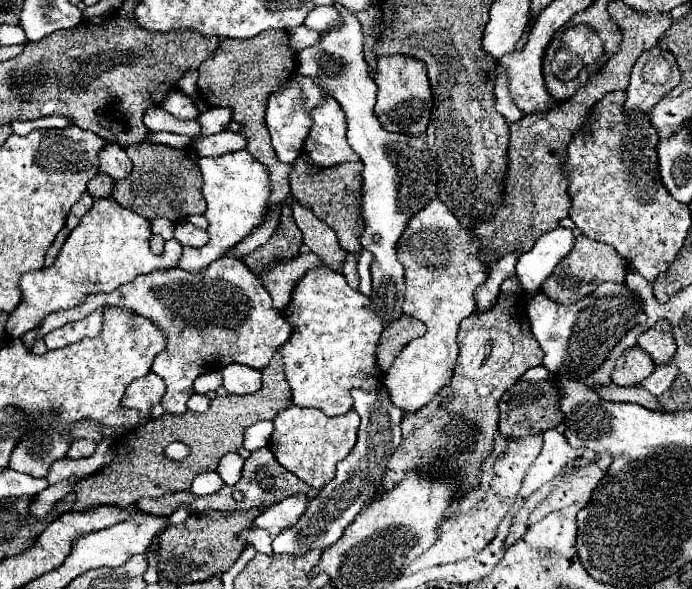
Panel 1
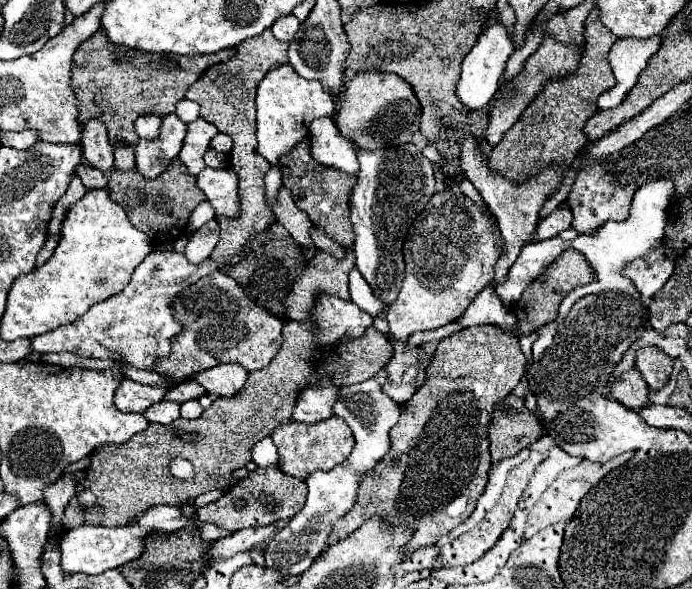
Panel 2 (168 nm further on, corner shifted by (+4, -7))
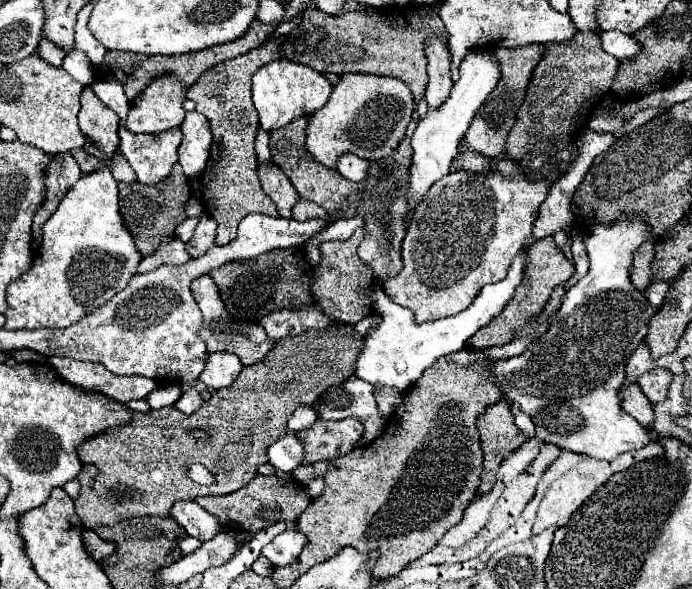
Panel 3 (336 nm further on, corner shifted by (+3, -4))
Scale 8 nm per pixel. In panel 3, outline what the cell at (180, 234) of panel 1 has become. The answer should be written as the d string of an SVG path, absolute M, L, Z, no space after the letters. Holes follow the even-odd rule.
M204 212L194 230L194 236L186 242L186 252L192 254L192 258L204 254L208 248L214 246L214 236L216 236L216 222L214 218L210 218L210 214Z

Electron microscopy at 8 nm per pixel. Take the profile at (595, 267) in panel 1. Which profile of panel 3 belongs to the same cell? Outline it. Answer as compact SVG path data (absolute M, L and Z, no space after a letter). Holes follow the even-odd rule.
M548 236L548 238L542 238L542 240L536 240L532 246L530 246L530 260L528 260L528 266L526 266L526 274L524 274L524 280L522 284L516 288L516 294L512 298L512 302L508 302L508 306L502 310L502 314L498 314L488 326L480 328L470 340L468 340L468 346L474 344L474 348L492 348L492 346L504 346L508 344L514 334L518 330L522 330L522 326L532 318L536 316L538 312L542 312L544 304L548 302L552 290L556 286L560 286L562 282L566 282L574 272L576 272L576 266L572 260L568 260L564 256L564 252L556 246L554 238Z

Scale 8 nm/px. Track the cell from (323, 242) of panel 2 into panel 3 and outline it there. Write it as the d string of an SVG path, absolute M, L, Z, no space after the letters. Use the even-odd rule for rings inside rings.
M300 198L300 200L296 202L296 206L294 206L292 218L294 218L294 220L300 220L300 222L302 222L302 220L310 220L310 218L328 218L328 212L326 212L322 206Z

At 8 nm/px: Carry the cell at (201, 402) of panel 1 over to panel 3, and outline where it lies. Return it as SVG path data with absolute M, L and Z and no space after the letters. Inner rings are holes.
M186 390L184 394L182 394L182 398L174 404L180 412L184 412L184 414L194 414L200 406L202 406L202 396L198 394L198 390Z

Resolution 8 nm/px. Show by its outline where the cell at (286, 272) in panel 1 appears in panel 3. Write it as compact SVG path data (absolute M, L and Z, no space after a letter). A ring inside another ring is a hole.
M358 228L352 238L340 242L322 242L320 244L320 252L322 252L322 262L316 266L314 270L314 278L310 284L310 294L314 298L314 302L322 308L322 312L328 318L334 318L340 324L356 324L360 322L364 316L372 314L372 302L368 300L368 296L364 294L364 288L374 284L372 278L372 270L358 258L356 250L358 244L362 240L362 236L366 234L364 228Z

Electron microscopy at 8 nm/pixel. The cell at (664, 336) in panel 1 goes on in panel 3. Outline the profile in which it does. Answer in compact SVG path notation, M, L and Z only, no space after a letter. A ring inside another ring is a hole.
M650 370L650 372L646 372L638 378L638 384L640 384L642 392L648 396L648 400L652 404L666 398L670 382L672 382L672 378L670 378L668 370Z

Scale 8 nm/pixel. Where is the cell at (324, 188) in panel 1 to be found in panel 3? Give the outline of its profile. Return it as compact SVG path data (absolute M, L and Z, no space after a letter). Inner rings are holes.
M296 118L294 122L290 122L290 126L270 132L272 162L290 178L290 182L296 188L300 198L320 204L334 220L356 216L356 204L352 204L348 200L352 194L356 194L360 190L360 184L342 178L338 174L338 170L330 170L328 166L322 166L322 164L314 162L314 158L310 158L310 154L306 150L306 126L308 126L306 118Z

